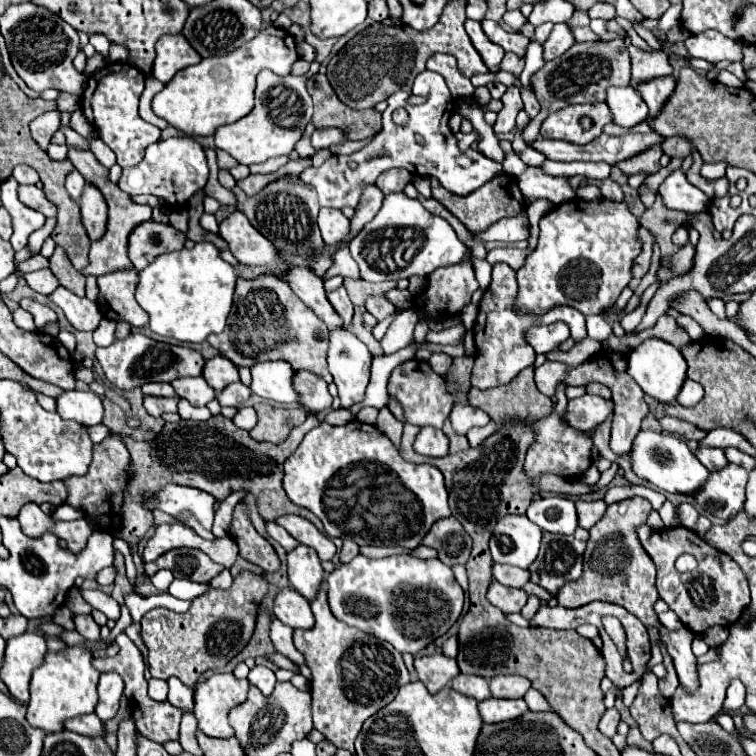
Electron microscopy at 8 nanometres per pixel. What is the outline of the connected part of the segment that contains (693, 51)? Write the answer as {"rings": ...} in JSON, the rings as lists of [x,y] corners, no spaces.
{"rings":[[[704,31],[700,35],[690,35],[684,41],[684,47],[690,57],[706,59],[710,63],[742,61],[742,43],[724,37],[720,31]]]}

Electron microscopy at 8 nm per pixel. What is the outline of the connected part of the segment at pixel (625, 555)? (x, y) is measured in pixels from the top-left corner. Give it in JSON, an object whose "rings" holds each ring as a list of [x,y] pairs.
{"rings":[[[632,497],[632,499],[624,499],[624,501],[608,505],[604,517],[590,529],[590,539],[584,551],[584,577],[580,577],[580,581],[568,581],[568,585],[562,585],[556,599],[558,599],[558,605],[568,607],[568,609],[586,605],[590,601],[616,603],[616,605],[622,605],[632,615],[636,615],[648,629],[656,627],[658,645],[664,657],[662,663],[668,671],[666,677],[658,681],[658,685],[660,685],[660,693],[666,699],[670,699],[672,693],[678,689],[678,677],[672,665],[672,657],[668,655],[666,645],[660,637],[662,623],[658,621],[658,615],[654,611],[654,603],[660,599],[656,591],[656,567],[654,567],[654,561],[644,551],[644,547],[640,545],[640,539],[636,533],[636,529],[646,523],[650,509],[652,505],[644,497]]]}

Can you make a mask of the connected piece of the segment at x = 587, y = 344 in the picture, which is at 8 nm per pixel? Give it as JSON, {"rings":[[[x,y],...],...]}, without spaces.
{"rings":[[[586,337],[584,341],[576,343],[568,353],[554,349],[554,351],[550,351],[546,357],[548,357],[550,361],[562,361],[562,363],[566,363],[568,367],[578,367],[580,363],[584,363],[590,355],[594,355],[594,353],[598,353],[598,351],[600,351],[600,343],[596,343],[594,339]]]}

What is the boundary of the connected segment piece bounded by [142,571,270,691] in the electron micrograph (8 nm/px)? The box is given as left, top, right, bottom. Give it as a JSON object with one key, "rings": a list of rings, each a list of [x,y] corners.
{"rings":[[[240,571],[230,589],[214,589],[192,599],[186,613],[170,609],[152,609],[142,617],[142,639],[148,647],[148,663],[152,677],[178,677],[194,691],[198,679],[208,669],[224,667],[250,641],[256,629],[256,613],[270,585],[264,575]]]}

